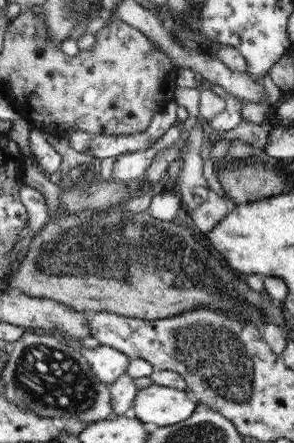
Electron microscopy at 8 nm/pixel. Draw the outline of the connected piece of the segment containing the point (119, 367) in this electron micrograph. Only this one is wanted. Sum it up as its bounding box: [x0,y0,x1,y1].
[67,339,131,385]

